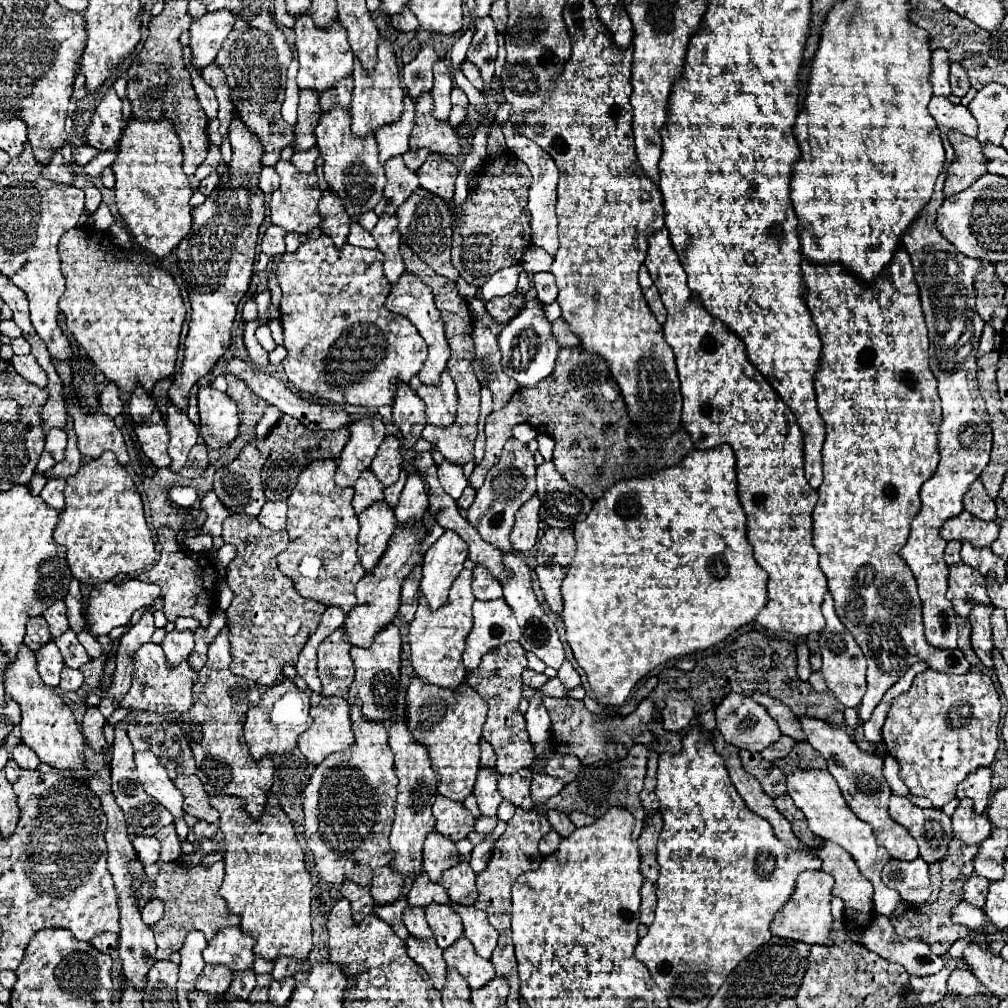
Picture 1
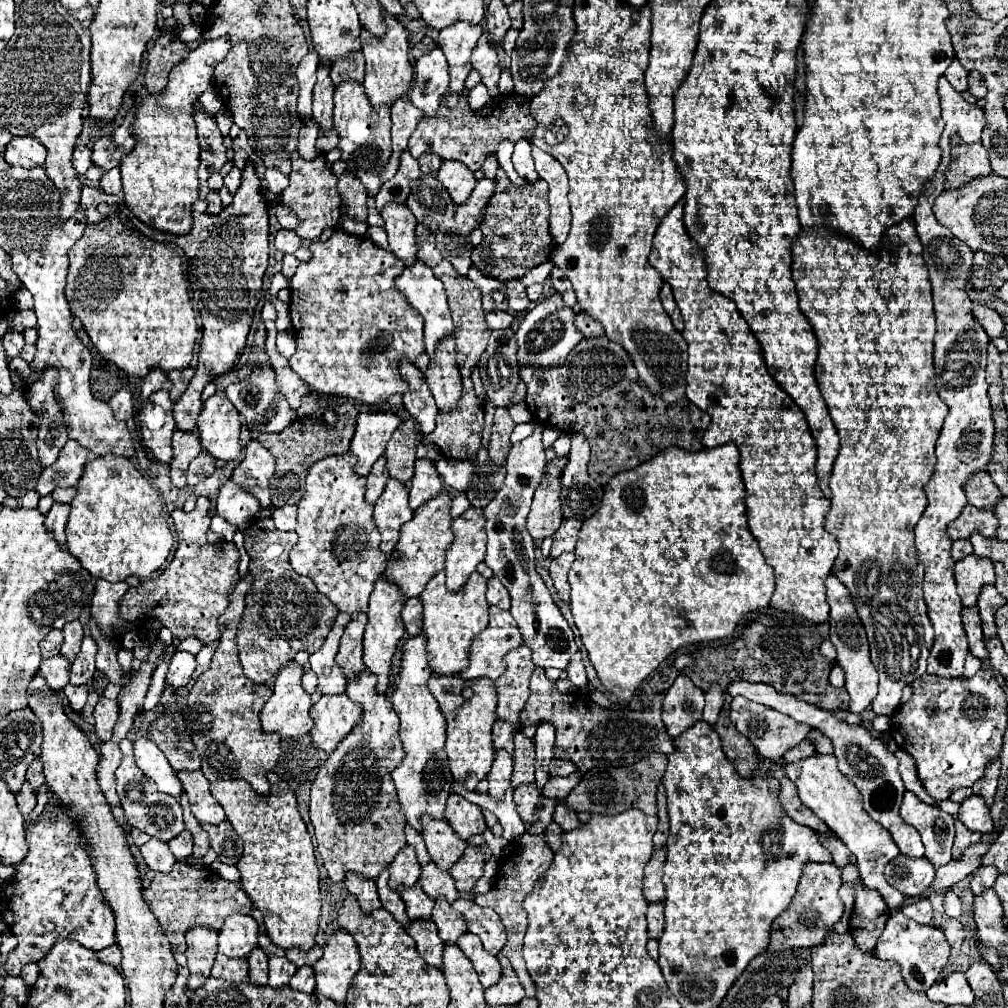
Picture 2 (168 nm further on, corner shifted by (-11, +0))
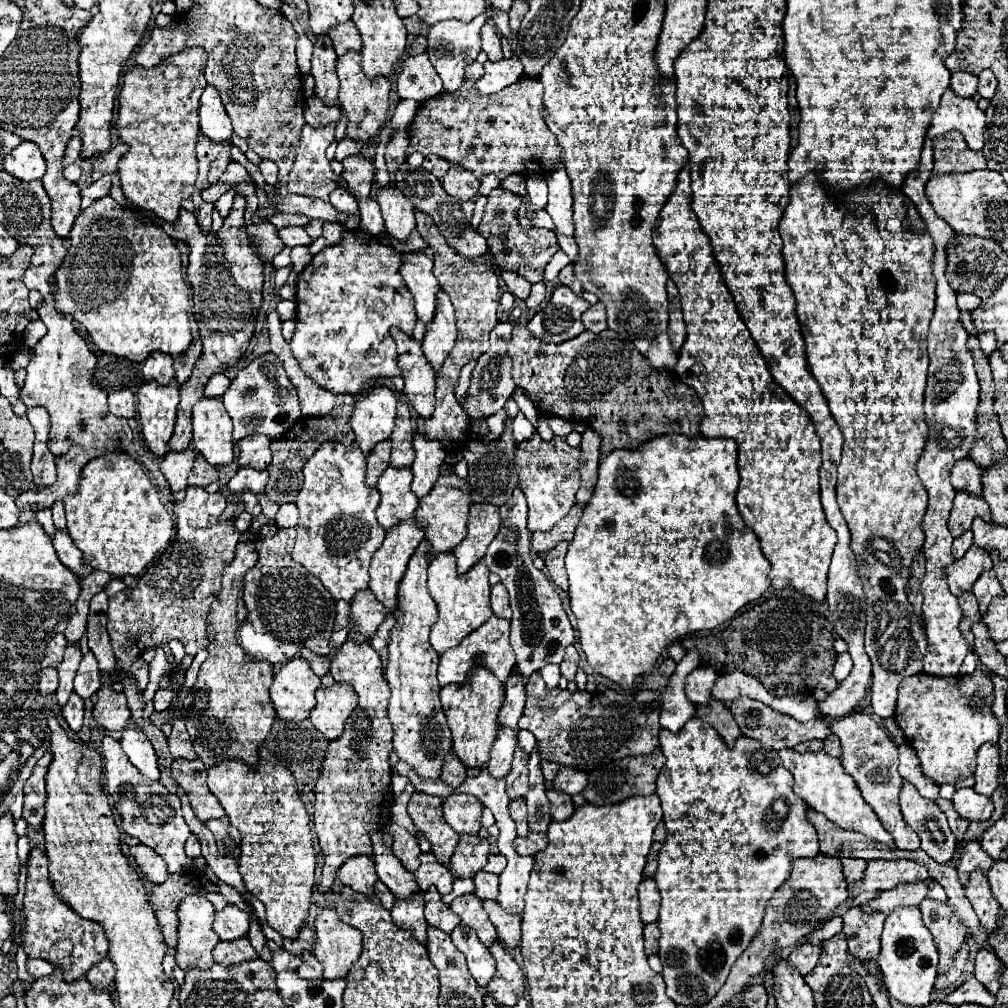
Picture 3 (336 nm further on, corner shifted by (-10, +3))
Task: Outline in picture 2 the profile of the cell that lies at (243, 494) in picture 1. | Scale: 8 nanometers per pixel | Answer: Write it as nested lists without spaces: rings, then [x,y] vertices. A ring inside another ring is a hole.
[[[250,440],[246,446],[244,460],[234,468],[232,478],[234,484],[240,484],[242,490],[250,492],[262,508],[274,508],[270,500],[270,478],[274,474],[276,460],[270,450],[266,450],[258,440]]]

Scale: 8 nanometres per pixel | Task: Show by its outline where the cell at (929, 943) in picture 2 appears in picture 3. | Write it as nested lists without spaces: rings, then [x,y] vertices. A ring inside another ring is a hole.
[[[899,907],[885,919],[885,929],[881,935],[881,953],[877,963],[895,1001],[903,1005],[929,1005],[929,997],[937,977],[937,959],[939,955],[933,943],[933,935],[923,925],[919,907]]]

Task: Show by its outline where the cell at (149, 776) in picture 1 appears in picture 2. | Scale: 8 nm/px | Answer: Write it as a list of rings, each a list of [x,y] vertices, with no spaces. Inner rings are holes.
[[[138,738],[134,744],[134,758],[138,768],[156,782],[160,792],[168,792],[170,796],[180,798],[184,792],[182,782],[168,764],[166,756],[162,756],[162,750],[148,738]]]

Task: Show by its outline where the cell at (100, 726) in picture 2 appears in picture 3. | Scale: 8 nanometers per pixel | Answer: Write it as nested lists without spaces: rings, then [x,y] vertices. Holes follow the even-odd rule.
[[[103,685],[97,691],[97,703],[93,709],[93,717],[109,731],[121,731],[127,725],[127,719],[131,717],[131,711],[127,707],[125,693],[113,691],[111,685]]]

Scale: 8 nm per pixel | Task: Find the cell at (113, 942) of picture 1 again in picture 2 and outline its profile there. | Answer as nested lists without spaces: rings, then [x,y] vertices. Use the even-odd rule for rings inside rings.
[[[112,944],[110,948],[98,950],[96,954],[98,954],[98,958],[100,958],[102,962],[106,962],[106,964],[112,964],[112,966],[118,966],[118,964],[120,964],[120,954],[122,954],[122,950],[118,948],[118,944]]]

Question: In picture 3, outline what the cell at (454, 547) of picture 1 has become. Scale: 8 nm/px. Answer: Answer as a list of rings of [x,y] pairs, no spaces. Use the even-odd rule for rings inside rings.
[[[479,503],[471,507],[467,523],[469,533],[455,549],[457,573],[467,573],[479,559],[483,559],[489,543],[499,533],[499,525],[501,525],[499,507],[489,503]]]

